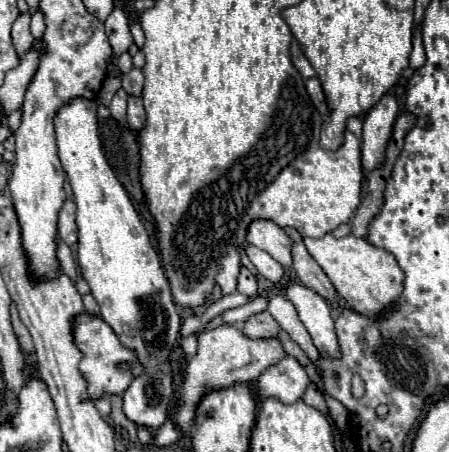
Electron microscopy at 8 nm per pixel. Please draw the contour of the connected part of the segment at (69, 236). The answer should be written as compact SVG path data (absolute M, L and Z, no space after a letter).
M66 200L60 216L58 216L58 234L68 244L74 246L78 242L78 228L76 228L76 204L72 200Z

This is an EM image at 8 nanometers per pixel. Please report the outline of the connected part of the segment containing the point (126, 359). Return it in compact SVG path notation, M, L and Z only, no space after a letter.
M88 312L74 316L72 336L74 336L78 350L84 354L84 358L80 360L80 374L88 382L88 398L98 400L102 396L122 394L128 388L128 384L132 382L132 376L140 374L140 362L136 360L136 354L128 352L120 344L118 336L112 332L112 328L100 316L94 316Z

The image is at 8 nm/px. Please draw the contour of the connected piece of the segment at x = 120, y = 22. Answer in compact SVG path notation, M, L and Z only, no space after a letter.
M114 8L110 12L110 16L106 18L104 26L106 26L106 34L110 38L114 54L118 54L118 56L124 54L132 44L132 34L130 34L130 28L128 28L128 18L122 12L122 8Z

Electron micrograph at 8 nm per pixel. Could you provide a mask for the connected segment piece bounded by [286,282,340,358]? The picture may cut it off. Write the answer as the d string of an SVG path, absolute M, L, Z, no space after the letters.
M288 282L286 298L296 306L298 316L310 332L314 346L322 358L340 358L340 344L334 332L334 318L330 306L310 288L300 282Z

